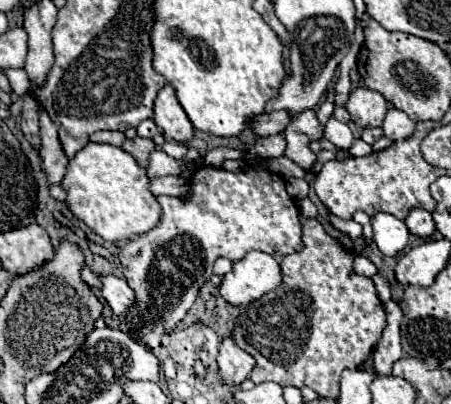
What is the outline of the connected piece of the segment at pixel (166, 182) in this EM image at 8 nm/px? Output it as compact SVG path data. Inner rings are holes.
M155 177L155 179L151 179L149 189L155 197L157 195L175 195L175 197L179 197L179 195L187 195L191 185L183 177Z

